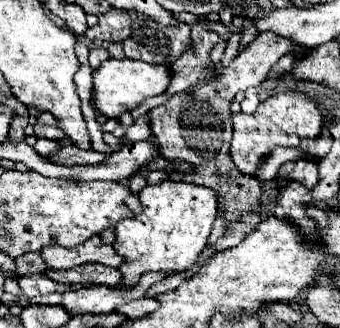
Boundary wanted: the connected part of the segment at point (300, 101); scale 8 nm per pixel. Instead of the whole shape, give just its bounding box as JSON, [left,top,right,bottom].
[231,91,323,175]

